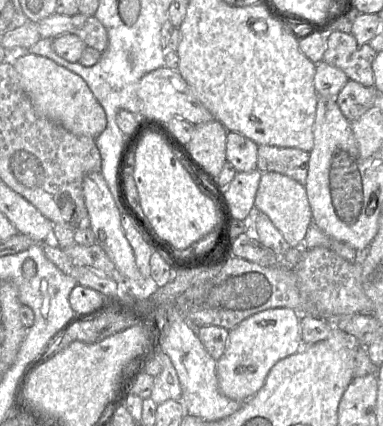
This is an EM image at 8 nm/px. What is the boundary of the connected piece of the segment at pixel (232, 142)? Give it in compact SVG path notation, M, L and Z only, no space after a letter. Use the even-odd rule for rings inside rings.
M238 132L227 133L226 160L237 172L249 172L257 168L258 144Z

